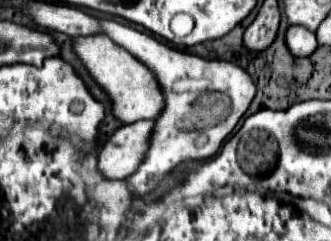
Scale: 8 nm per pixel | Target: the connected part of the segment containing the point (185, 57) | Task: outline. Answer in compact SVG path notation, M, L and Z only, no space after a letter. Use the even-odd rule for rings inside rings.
M102 18L99 20L101 32L109 36L117 46L125 48L129 54L133 54L139 62L143 62L157 78L165 106L161 114L155 118L153 132L149 134L149 148L145 152L145 158L137 172L133 176L125 178L125 184L133 196L145 196L157 186L157 178L161 180L167 172L171 172L177 164L185 160L205 160L211 158L225 136L237 126L245 110L249 108L253 96L255 96L255 84L251 76L237 64L227 60L203 60L193 54L179 52L175 48L169 48L163 42L157 42L151 34L139 32L127 24L122 24L115 19ZM203 92L221 92L225 94L227 108L221 108L221 114L205 114L205 120L195 120L199 114L193 114L193 102ZM213 116L213 124L209 120ZM215 118L221 118L219 122Z

